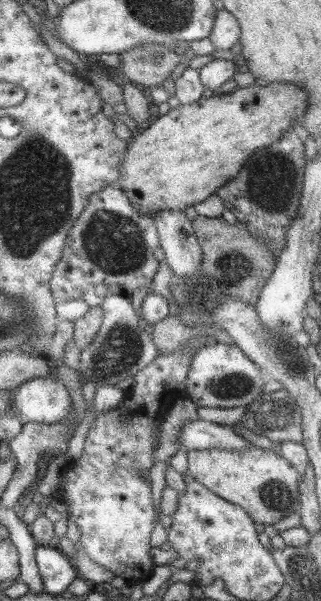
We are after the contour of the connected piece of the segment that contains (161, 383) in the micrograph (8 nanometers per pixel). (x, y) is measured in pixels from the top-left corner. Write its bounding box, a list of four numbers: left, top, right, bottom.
[58,333,215,584]

